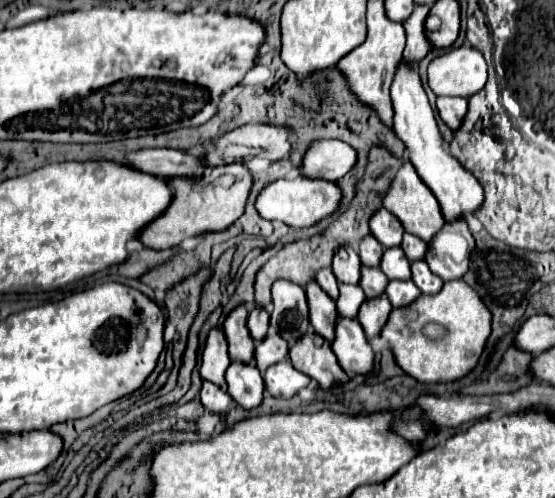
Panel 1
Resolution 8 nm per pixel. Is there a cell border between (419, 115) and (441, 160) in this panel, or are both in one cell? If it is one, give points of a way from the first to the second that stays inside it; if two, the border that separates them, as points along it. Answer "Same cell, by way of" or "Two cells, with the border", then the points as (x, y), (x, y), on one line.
Same cell, by way of (430, 138)

